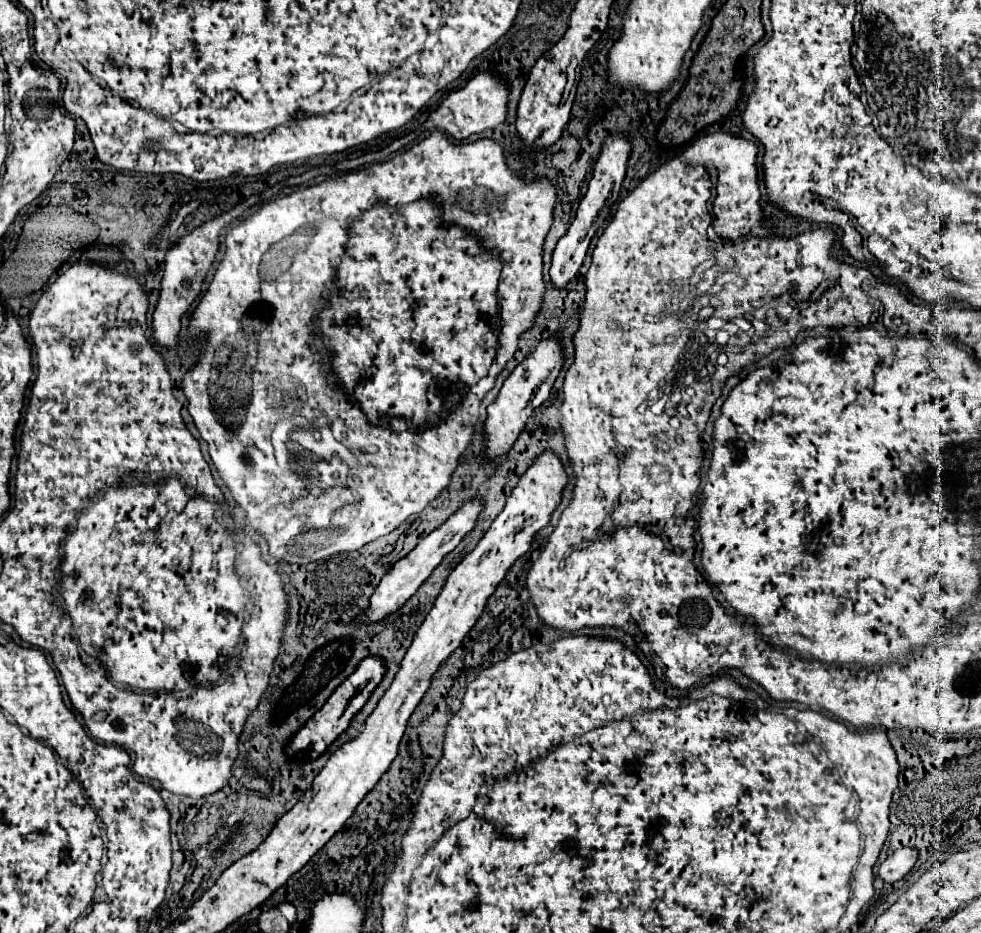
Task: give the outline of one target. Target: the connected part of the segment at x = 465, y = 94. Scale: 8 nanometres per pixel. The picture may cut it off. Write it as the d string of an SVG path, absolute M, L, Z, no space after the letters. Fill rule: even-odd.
M479 72L479 74L475 74L467 82L465 88L457 90L457 92L451 92L441 102L441 106L433 114L435 118L439 118L435 122L435 126L439 130L451 134L455 140L465 140L473 132L483 132L485 128L495 128L497 124L501 124L505 120L505 114L507 114L507 94L509 94L509 86L499 82L489 72Z

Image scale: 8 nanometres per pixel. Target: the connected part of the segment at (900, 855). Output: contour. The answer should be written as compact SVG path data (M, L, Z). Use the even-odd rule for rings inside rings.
M901 848L897 852L893 852L881 866L879 866L879 876L893 884L897 880L903 880L905 874L915 866L917 862L917 850L913 848Z

